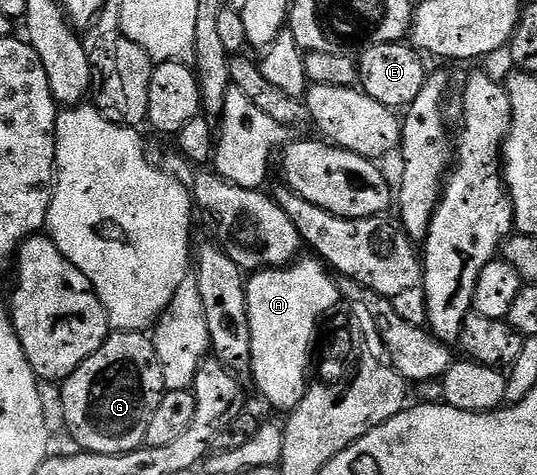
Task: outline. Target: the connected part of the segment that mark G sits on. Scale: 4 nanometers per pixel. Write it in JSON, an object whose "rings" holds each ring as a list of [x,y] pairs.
{"rings":[[[113,331],[108,341],[99,348],[74,374],[63,381],[60,392],[60,408],[64,411],[64,424],[72,435],[77,449],[94,454],[126,454],[135,448],[145,447],[146,430],[158,402],[162,402],[166,391],[162,378],[162,366],[158,362],[156,348],[143,332]]]}

